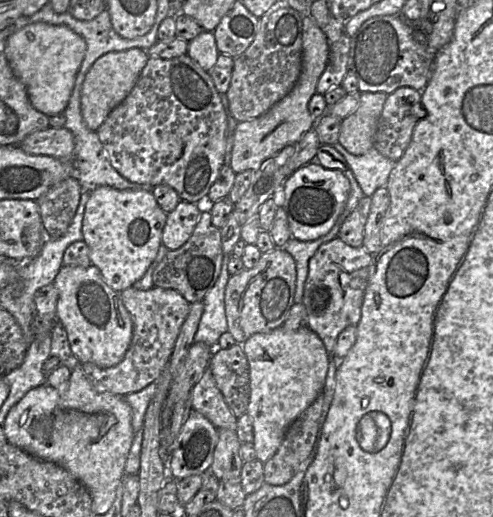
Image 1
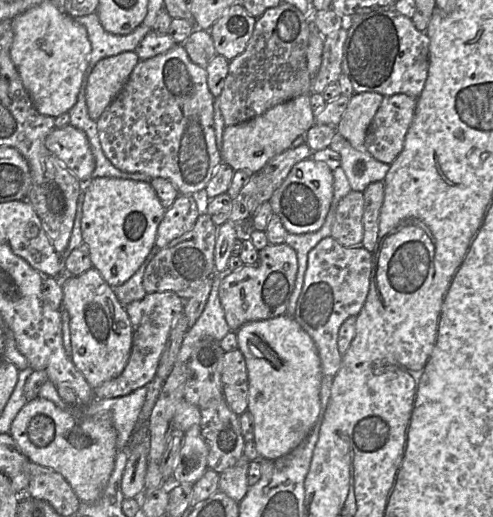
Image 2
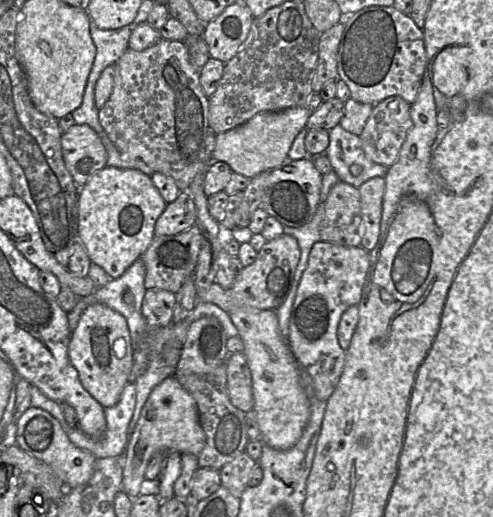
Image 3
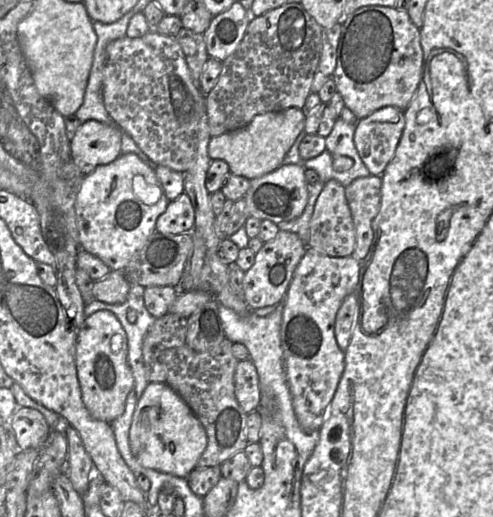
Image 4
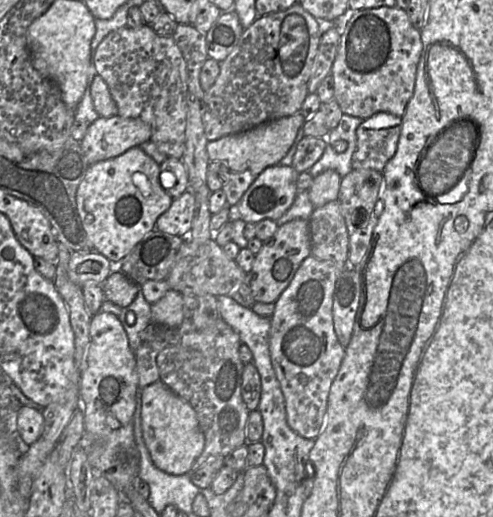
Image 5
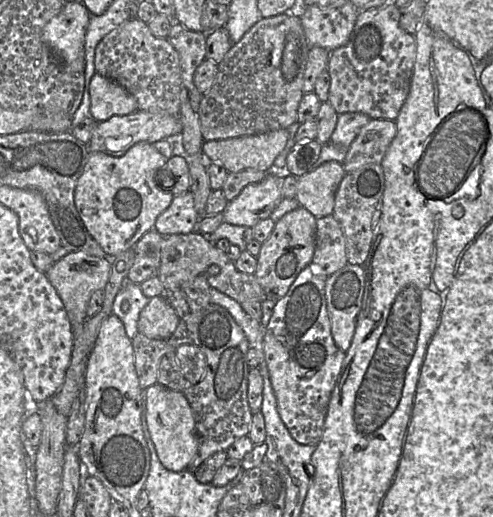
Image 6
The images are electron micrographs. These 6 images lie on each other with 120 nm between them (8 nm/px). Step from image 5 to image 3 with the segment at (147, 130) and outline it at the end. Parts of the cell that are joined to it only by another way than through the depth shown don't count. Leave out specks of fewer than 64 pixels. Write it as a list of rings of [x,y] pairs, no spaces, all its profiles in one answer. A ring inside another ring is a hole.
[[[74,124],[61,135],[62,156],[77,186],[83,186],[107,163],[107,152],[97,133],[87,124]]]

